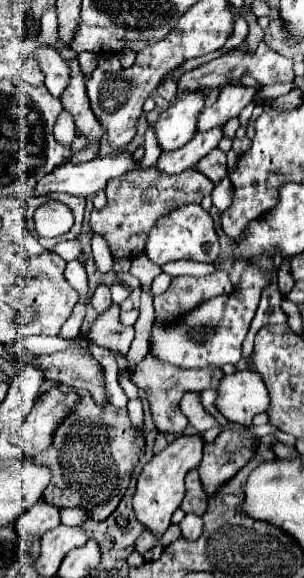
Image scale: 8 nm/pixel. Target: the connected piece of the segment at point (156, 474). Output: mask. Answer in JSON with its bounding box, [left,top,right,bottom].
[133,434,203,534]

